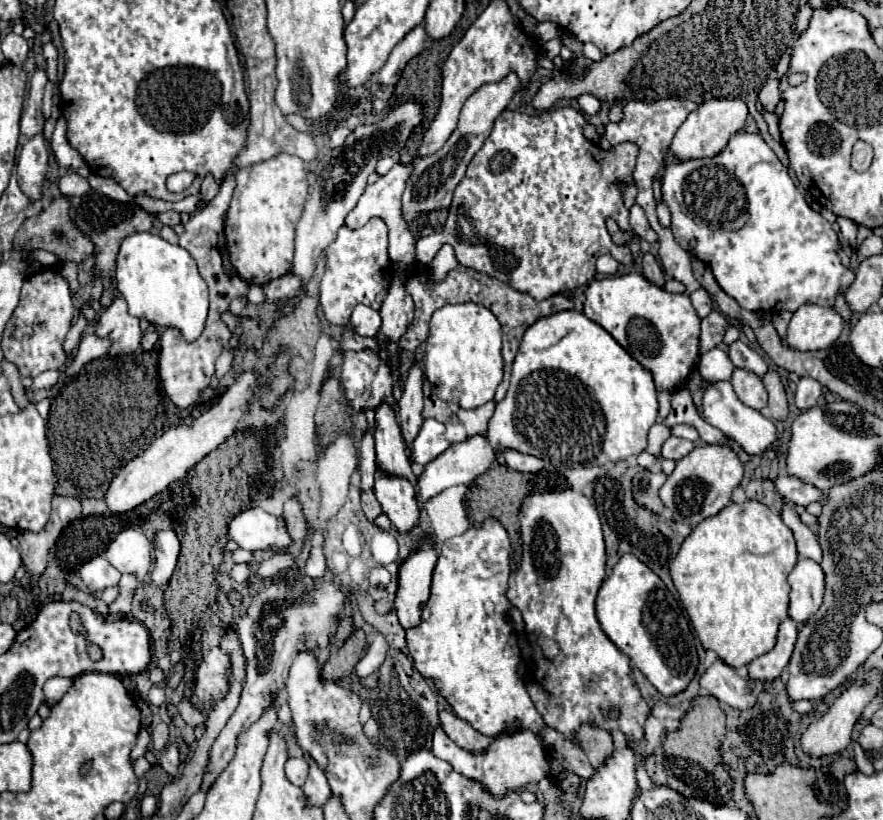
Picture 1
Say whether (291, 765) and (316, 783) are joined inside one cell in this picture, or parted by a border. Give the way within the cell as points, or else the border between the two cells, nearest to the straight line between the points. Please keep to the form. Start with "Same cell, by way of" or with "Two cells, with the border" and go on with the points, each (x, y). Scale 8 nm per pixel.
Two cells, with the border (301, 754), (302, 758), (308, 763), (307, 780), (305, 781), (305, 784), (302, 787)

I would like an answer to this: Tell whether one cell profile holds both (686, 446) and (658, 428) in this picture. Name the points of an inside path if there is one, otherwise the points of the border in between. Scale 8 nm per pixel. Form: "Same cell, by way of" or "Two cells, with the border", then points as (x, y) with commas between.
Two cells, with the border (660, 457), (660, 450), (663, 446), (663, 443), (672, 434)

